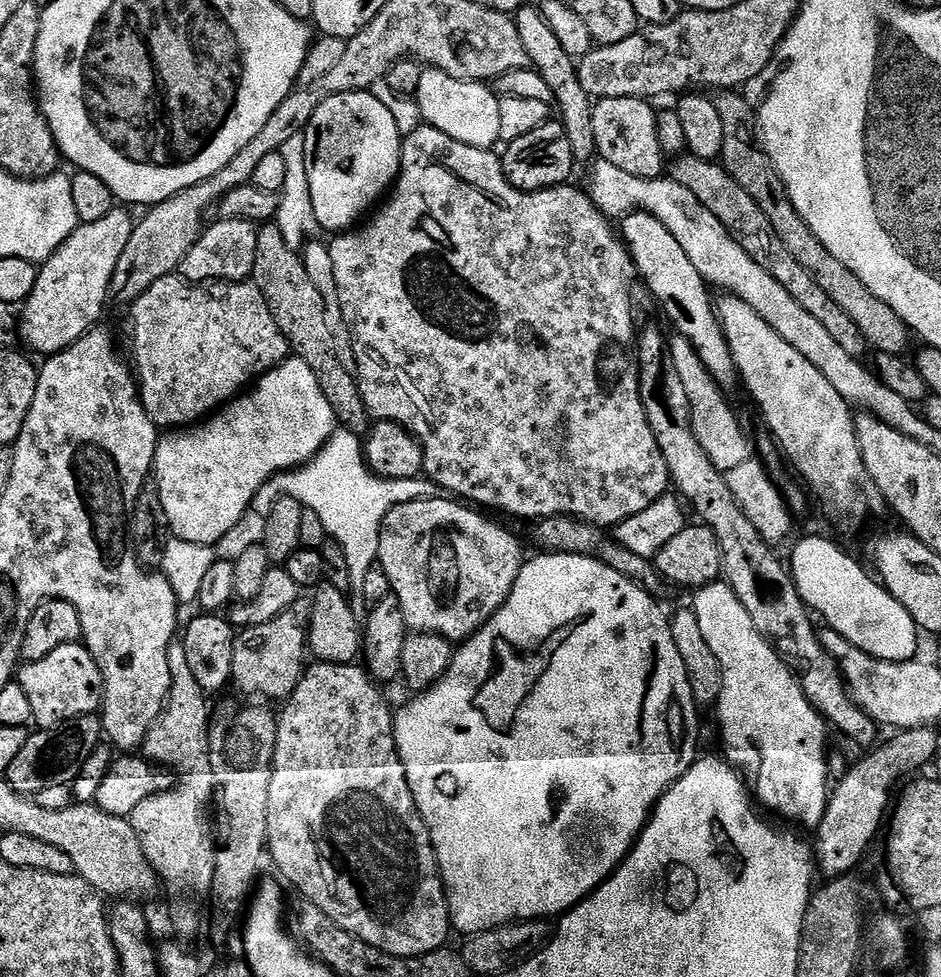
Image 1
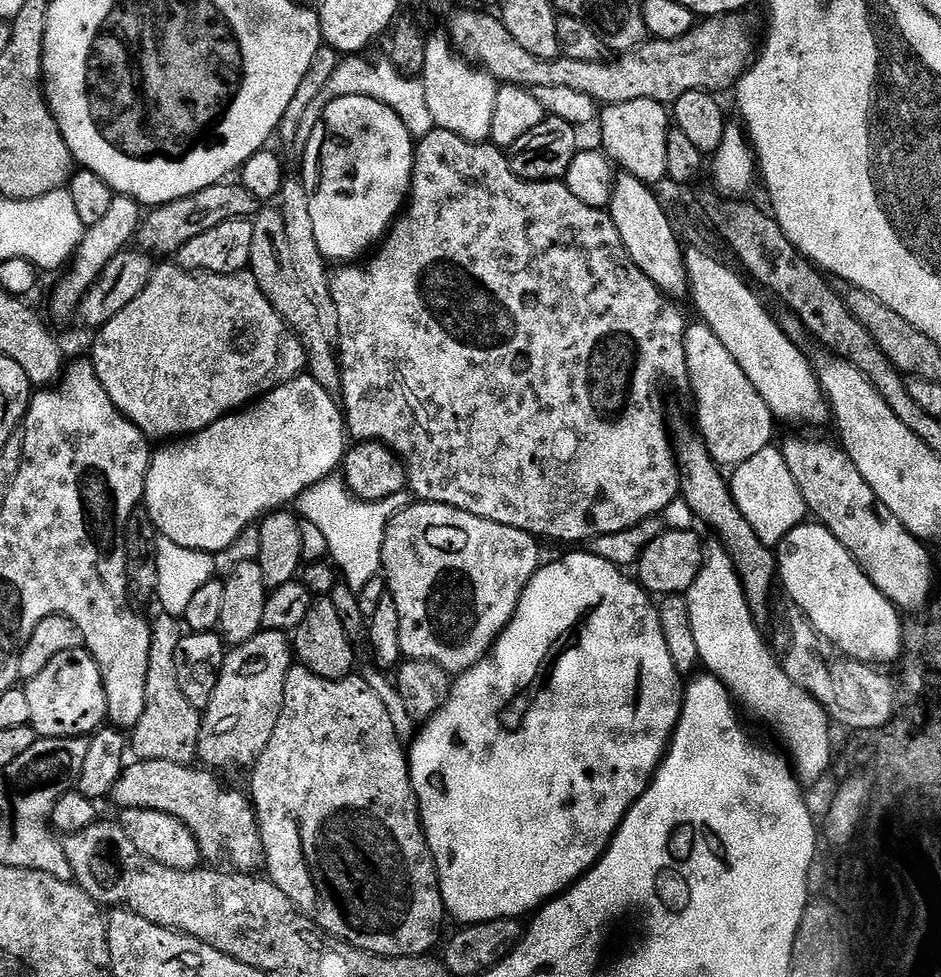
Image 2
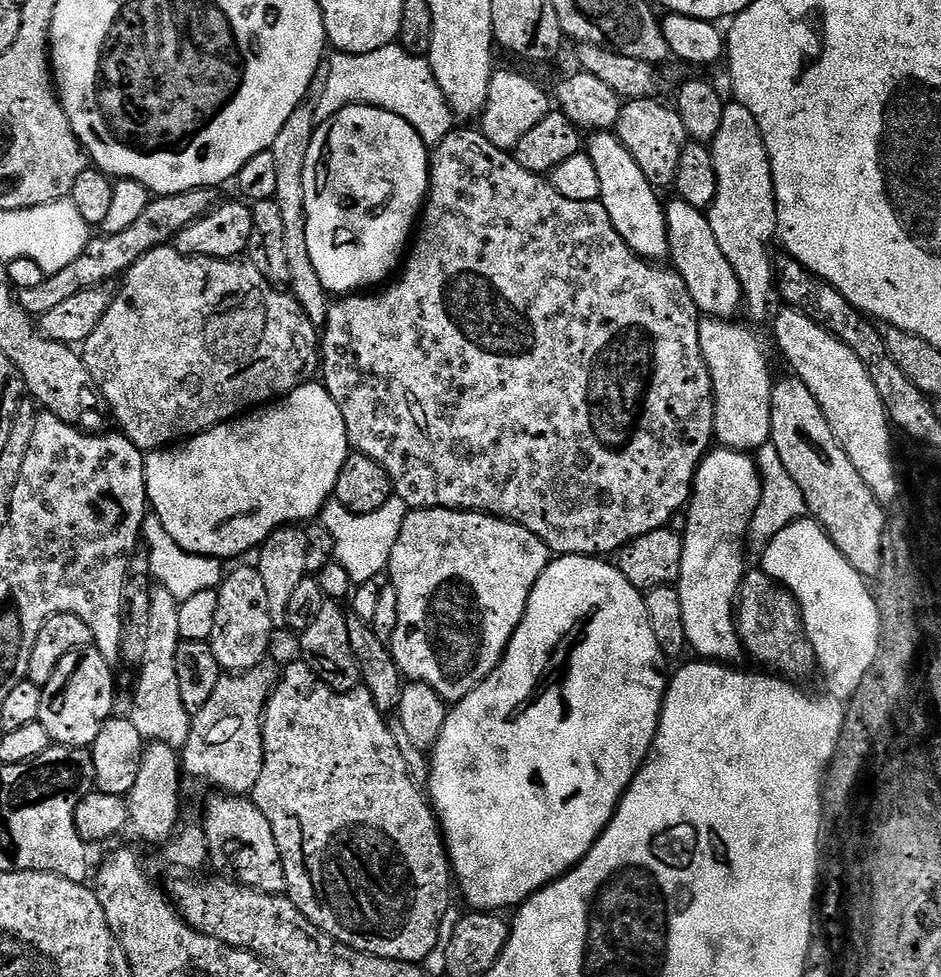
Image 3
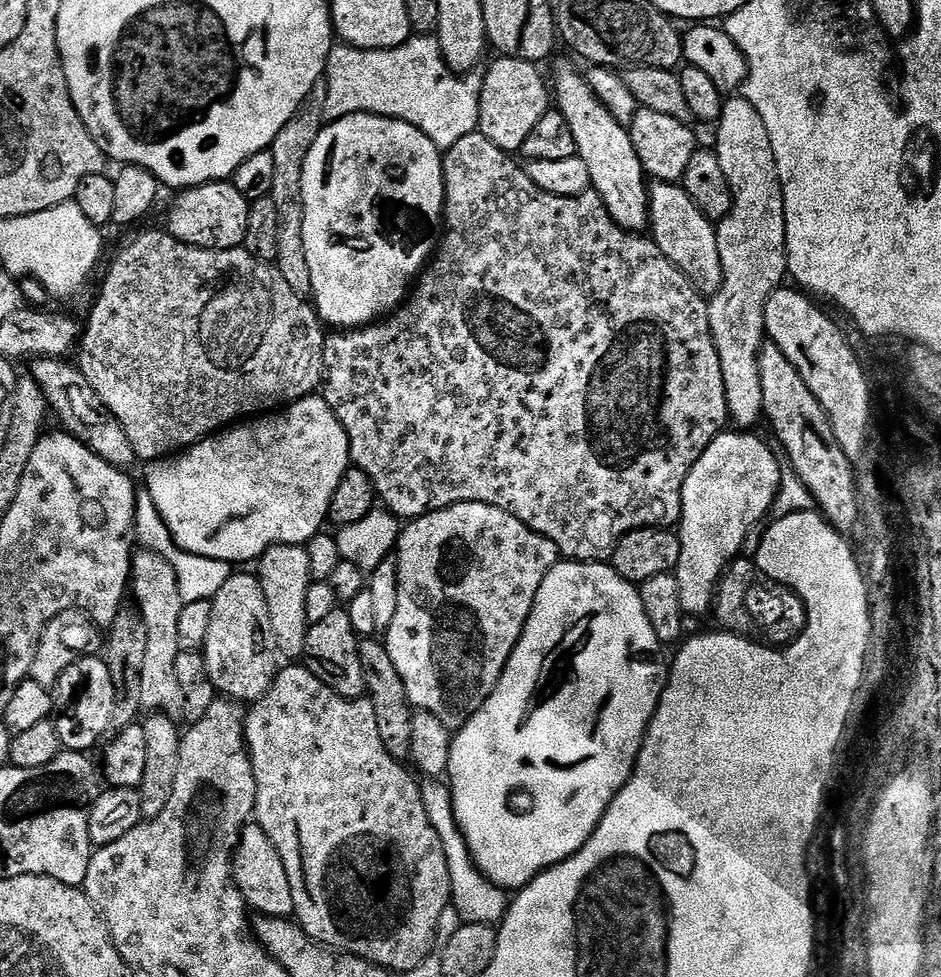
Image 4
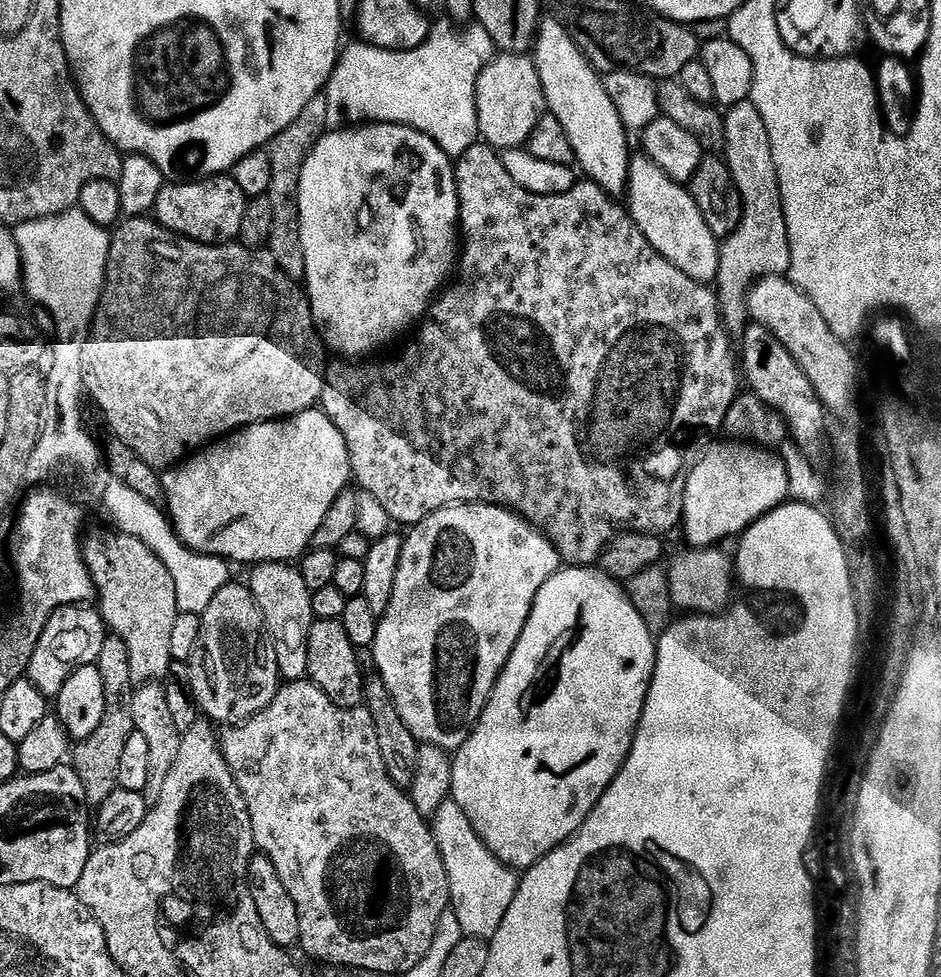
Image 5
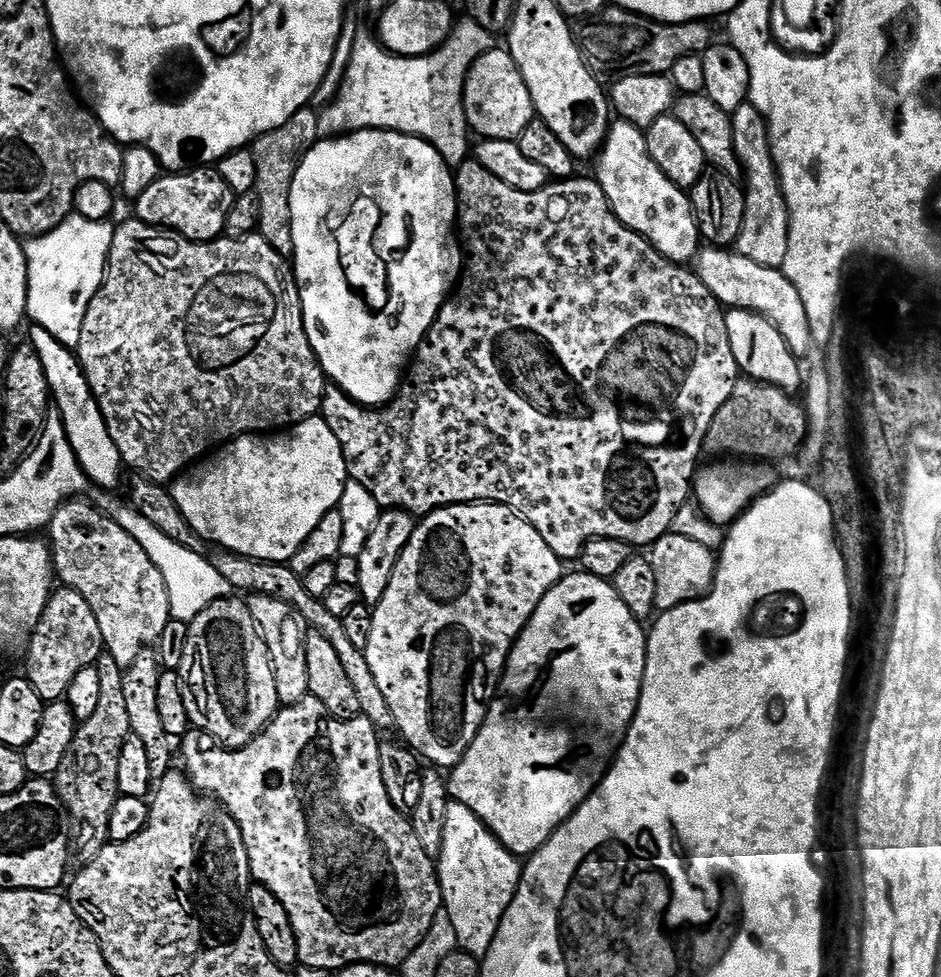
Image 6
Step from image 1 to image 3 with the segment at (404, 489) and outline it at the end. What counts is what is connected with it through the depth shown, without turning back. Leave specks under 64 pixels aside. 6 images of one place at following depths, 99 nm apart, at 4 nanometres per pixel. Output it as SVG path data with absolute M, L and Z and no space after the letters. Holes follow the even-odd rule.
M395 494L374 514L354 514L331 499L324 506L322 523L330 530L330 538L336 543L335 563L346 566L346 574L350 574L353 585L359 586L377 579L387 569L390 554L394 550L394 542L398 542L398 534L402 530L402 522L409 514L409 506Z

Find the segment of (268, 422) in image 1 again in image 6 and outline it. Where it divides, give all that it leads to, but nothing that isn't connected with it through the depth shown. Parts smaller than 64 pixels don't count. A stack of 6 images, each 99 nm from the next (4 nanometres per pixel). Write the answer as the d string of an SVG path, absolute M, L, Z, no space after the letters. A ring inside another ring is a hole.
M315 415L308 420L303 420L300 424L293 424L287 430L277 430L271 434L245 434L237 436L235 440L230 440L227 444L221 444L211 454L203 457L203 459L193 464L191 468L181 472L175 480L171 481L170 491L174 502L178 502L178 510L182 510L186 522L190 522L193 530L203 540L207 540L209 545L226 552L237 552L240 556L249 556L255 560L269 560L275 564L282 564L290 562L294 558L294 554L300 549L302 542L306 542L306 538L310 538L311 532L314 531L314 526L318 526L318 522L322 522L322 518L326 518L326 514L339 509L342 490L349 482L350 477L344 451L338 442L338 438L334 438L334 430L330 430L330 426L326 426L323 418Z

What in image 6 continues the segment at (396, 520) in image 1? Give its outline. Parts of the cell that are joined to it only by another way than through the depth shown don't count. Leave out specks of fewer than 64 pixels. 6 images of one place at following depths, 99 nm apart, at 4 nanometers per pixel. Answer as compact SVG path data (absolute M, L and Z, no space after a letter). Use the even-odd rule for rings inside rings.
M487 502L452 504L448 508L429 512L417 523L406 550L402 550L398 558L398 566L394 566L394 574L390 578L390 586L386 586L386 594L382 594L382 602L378 602L372 608L370 642L363 650L366 654L366 662L370 662L374 679L377 680L378 687L386 697L387 704L390 705L390 714L394 714L395 731L404 735L402 740L408 748L423 757L425 761L428 759L432 763L429 765L440 770L451 770L460 763L460 759L464 757L488 717L488 706L500 687L500 678L504 675L504 668L508 665L508 655L512 653L516 639L530 622L534 610L538 610L538 602L546 598L546 594L560 581L565 572L565 561L560 560L558 554L550 550L550 546L546 546L546 538L542 538L542 534L538 534L534 525L525 520L519 512L506 507L505 504Z

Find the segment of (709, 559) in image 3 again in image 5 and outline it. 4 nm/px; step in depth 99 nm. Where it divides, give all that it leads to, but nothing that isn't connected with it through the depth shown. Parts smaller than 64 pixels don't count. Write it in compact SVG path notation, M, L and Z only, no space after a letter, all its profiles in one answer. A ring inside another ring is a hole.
M747 442L713 443L697 460L684 482L684 515L682 529L693 549L710 548L723 545L723 540L739 537L747 532L748 527L756 524L768 512L781 507L789 499L790 478L783 458L775 451L764 446Z

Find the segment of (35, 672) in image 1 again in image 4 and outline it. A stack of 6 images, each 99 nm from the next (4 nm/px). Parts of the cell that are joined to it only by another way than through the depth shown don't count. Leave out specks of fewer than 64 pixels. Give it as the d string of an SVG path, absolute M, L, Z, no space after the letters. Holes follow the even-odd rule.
M99 655L87 656L57 682L52 698L52 716L56 722L61 745L69 752L87 753L104 735L109 735L108 728L113 727L114 714L114 678L110 678L108 664Z

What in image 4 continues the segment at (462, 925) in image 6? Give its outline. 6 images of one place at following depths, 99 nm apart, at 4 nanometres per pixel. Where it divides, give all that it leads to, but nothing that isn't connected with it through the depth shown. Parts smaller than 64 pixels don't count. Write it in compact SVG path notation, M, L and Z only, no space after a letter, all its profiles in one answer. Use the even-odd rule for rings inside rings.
M428 778L420 784L422 806L426 806L426 818L430 818L430 826L442 838L442 851L446 854L446 866L450 866L451 905L458 910L465 924L499 925L508 911L510 896L497 884L491 884L478 870L474 858L464 841L464 835L456 824L456 815L452 809L452 790L443 779Z

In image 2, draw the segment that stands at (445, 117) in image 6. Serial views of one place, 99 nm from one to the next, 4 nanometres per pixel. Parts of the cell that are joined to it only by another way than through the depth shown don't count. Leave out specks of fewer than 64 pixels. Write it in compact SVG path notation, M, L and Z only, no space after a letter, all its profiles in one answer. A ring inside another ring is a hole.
M364 58L341 59L336 65L334 74L330 74L327 91L332 94L359 94L374 98L378 102L382 102L382 106L390 106L390 110L394 110L394 114L398 114L398 118L402 118L406 130L410 130L410 134L414 138L430 134L434 125L430 106L426 106L423 79L402 76L388 58L378 61L377 64L360 59Z

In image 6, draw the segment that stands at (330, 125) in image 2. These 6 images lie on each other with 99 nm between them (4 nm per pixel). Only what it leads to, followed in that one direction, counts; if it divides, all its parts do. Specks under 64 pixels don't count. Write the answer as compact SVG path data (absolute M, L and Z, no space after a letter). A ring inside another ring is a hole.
M367 128L361 132L350 132L347 136L324 138L308 151L306 158L302 158L298 174L294 174L294 186L290 190L290 214L294 230L292 256L296 285L300 287L306 338L310 338L310 346L318 358L320 369L335 387L341 388L351 400L369 410L391 404L392 397L400 391L402 377L416 349L426 338L436 315L440 313L441 306L449 299L454 285L462 275L465 257L462 255L461 241L458 239L456 177L453 169L442 158L435 144L401 132Z

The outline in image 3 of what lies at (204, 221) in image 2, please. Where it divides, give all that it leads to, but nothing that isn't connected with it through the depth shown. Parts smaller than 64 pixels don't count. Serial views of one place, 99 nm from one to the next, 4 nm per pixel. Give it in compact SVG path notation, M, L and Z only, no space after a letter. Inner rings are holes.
M195 188L182 194L149 199L146 210L142 210L142 215L126 230L118 230L118 234L100 234L97 240L96 237L89 239L86 250L82 250L82 254L78 254L78 258L74 258L66 270L51 273L34 289L19 290L21 306L29 316L39 318L54 310L54 306L66 302L66 298L74 298L74 294L107 285L107 280L112 280L115 276L116 279L123 277L125 272L132 269L134 262L138 262L138 258L150 254L150 250L155 248L171 245L178 233L207 216L221 203L222 197L218 193L216 188Z

